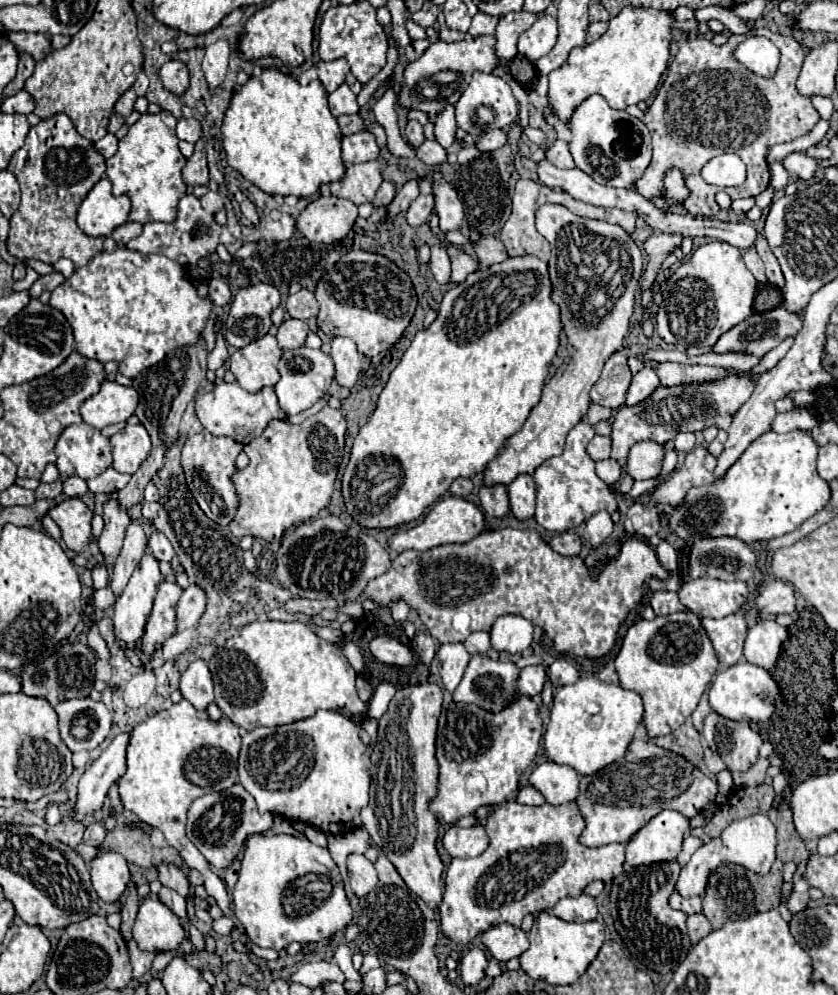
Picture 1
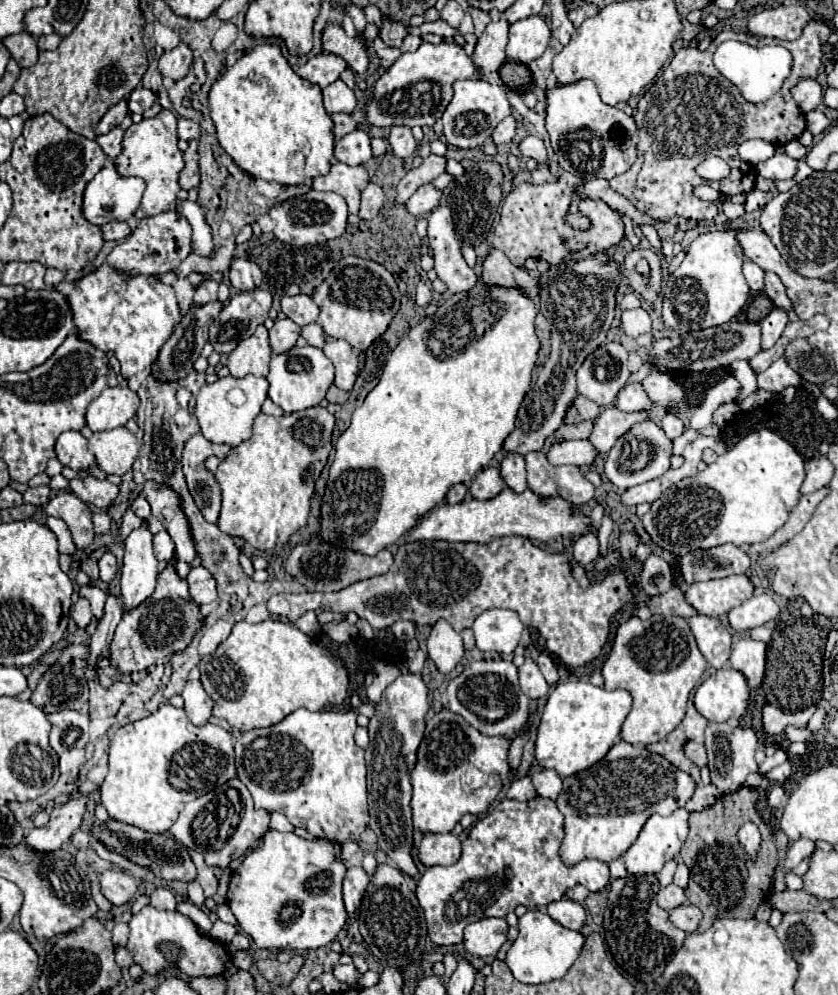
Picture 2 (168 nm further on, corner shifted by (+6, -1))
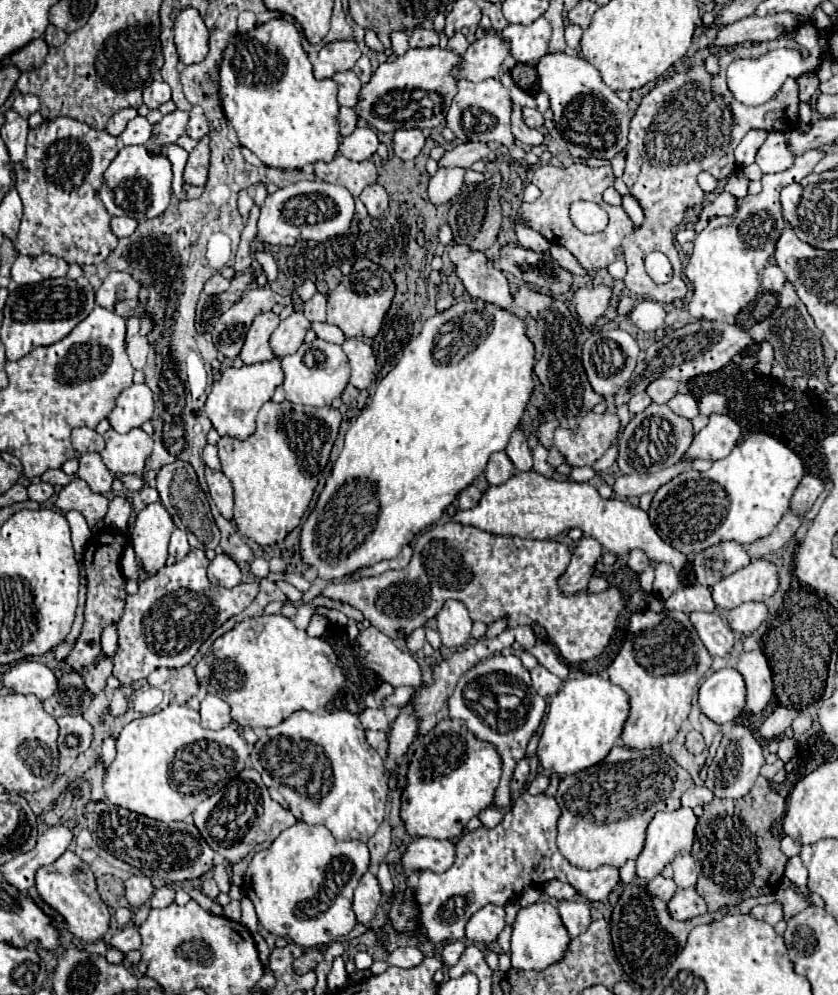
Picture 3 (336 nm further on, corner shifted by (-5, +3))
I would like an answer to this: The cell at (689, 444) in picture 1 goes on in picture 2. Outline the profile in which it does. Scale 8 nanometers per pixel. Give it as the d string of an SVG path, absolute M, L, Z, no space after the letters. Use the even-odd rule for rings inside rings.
M667 412L665 414L665 418L663 418L663 424L661 424L661 428L665 430L665 434L667 434L667 438L671 438L671 440L675 440L675 438L679 438L681 434L683 434L683 422L679 420L679 416L675 416L675 414L671 414L671 412Z

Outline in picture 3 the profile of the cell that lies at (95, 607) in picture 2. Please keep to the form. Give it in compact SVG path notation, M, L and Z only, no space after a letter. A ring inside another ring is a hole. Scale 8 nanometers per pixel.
M108 626L104 632L102 632L102 654L106 658L112 658L118 650L118 636L116 636L116 626Z

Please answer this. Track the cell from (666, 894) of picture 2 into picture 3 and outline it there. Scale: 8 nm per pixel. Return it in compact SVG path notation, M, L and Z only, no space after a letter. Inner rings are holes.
M656 876L654 880L650 880L648 884L646 884L646 890L648 890L648 894L654 894L656 898L660 898L660 900L670 900L670 896L676 892L676 884L674 884L674 880L672 878L664 878L664 876Z

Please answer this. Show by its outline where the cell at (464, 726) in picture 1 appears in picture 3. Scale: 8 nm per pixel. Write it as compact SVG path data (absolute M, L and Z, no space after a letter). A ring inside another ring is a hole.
M440 720L432 732L428 732L412 754L406 772L406 788L402 790L400 818L410 836L430 836L436 840L454 840L462 834L468 820L488 808L494 798L494 790L502 776L502 760L496 748L488 742L476 740L460 720Z

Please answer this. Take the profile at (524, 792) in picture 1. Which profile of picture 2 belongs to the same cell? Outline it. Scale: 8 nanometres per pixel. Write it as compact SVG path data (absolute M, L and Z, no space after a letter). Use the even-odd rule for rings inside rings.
M523 776L523 778L515 780L515 782L511 784L511 788L507 790L507 798L519 800L519 802L533 800L535 796L537 796L537 792L535 792L535 786L531 784L531 778L529 778L529 776Z

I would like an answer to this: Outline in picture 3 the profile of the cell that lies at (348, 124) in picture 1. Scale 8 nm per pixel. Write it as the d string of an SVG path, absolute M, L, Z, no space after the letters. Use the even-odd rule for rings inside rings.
M340 108L340 116L338 116L338 124L340 124L340 136L348 136L354 132L358 122L358 116L354 112L354 108Z

